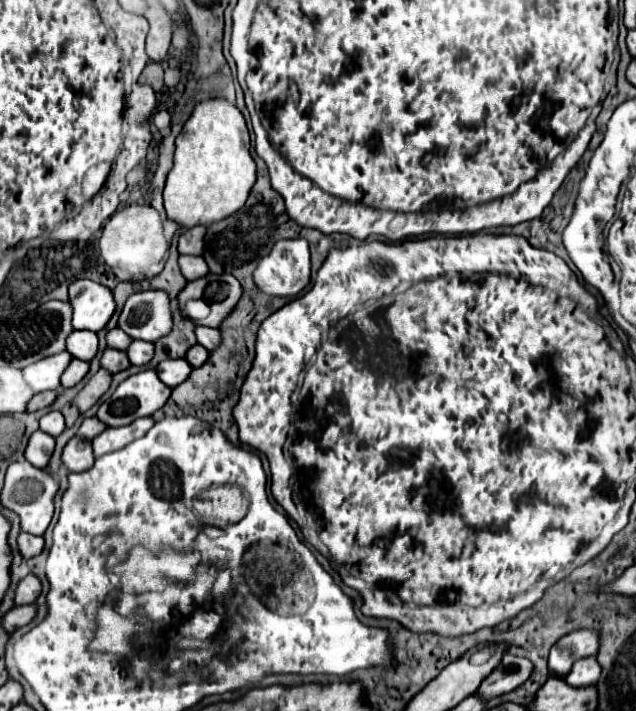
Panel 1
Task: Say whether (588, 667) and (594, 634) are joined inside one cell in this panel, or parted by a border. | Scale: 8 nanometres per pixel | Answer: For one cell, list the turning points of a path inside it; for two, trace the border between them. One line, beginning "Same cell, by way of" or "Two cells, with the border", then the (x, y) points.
Two cells, with the border (565, 678), (572, 670), (576, 661), (584, 657), (596, 656)

